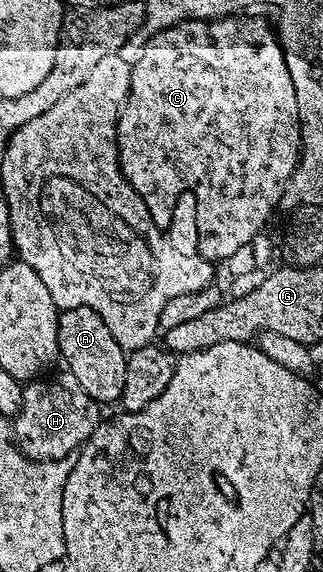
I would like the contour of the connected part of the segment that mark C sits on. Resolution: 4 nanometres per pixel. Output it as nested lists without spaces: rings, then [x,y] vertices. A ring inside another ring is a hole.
[[[221,16],[219,20],[183,20],[166,30],[153,31],[153,36],[144,44],[144,49],[131,61],[130,88],[128,100],[120,111],[120,121],[116,124],[116,149],[120,159],[120,169],[134,186],[134,190],[146,202],[146,210],[154,222],[167,226],[172,220],[172,211],[176,208],[180,196],[192,192],[196,203],[196,245],[195,251],[204,260],[219,262],[236,256],[244,247],[251,245],[261,235],[264,223],[272,216],[272,211],[284,199],[284,188],[288,180],[296,173],[296,163],[302,150],[302,138],[298,134],[298,102],[294,94],[294,82],[290,82],[290,70],[286,70],[286,58],[277,33],[262,16]]]

